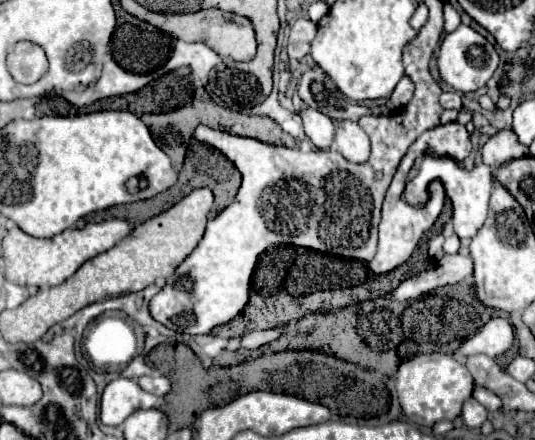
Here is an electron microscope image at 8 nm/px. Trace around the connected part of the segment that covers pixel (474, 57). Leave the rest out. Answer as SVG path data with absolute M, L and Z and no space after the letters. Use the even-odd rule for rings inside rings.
M463 24L455 32L445 36L437 54L439 76L457 92L473 92L485 86L487 80L493 76L497 64L499 64L499 56L495 48L481 34L477 34L473 28L463 26Z

